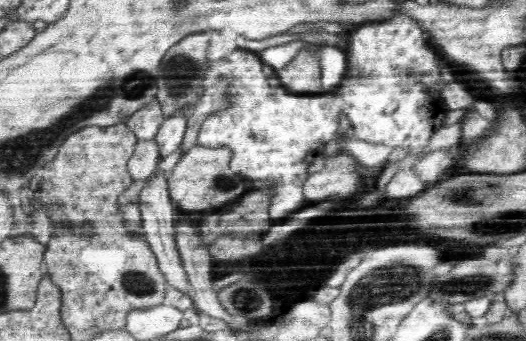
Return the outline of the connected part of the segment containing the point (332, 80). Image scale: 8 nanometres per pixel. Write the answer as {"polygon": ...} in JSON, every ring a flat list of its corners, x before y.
{"polygon":[[329,45,321,50,321,80,325,90,339,88,348,70,348,55,344,49]]}

